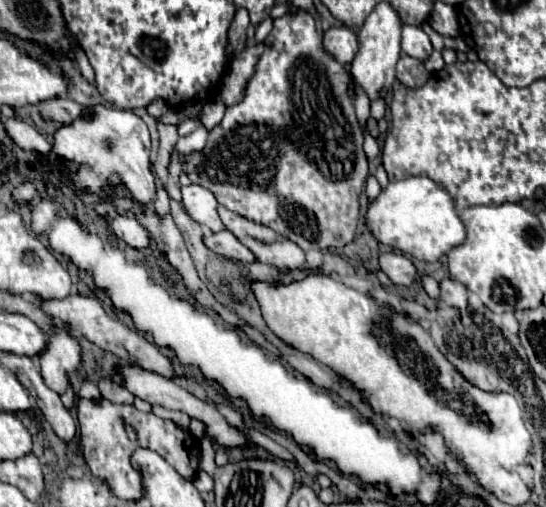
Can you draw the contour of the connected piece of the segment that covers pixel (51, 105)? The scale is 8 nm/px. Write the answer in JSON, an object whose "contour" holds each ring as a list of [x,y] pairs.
{"contour":[[[51,98],[51,100],[39,102],[37,108],[39,108],[41,118],[47,122],[59,122],[59,120],[71,122],[73,118],[79,118],[81,110],[83,110],[81,104],[77,104],[69,98]]]}

